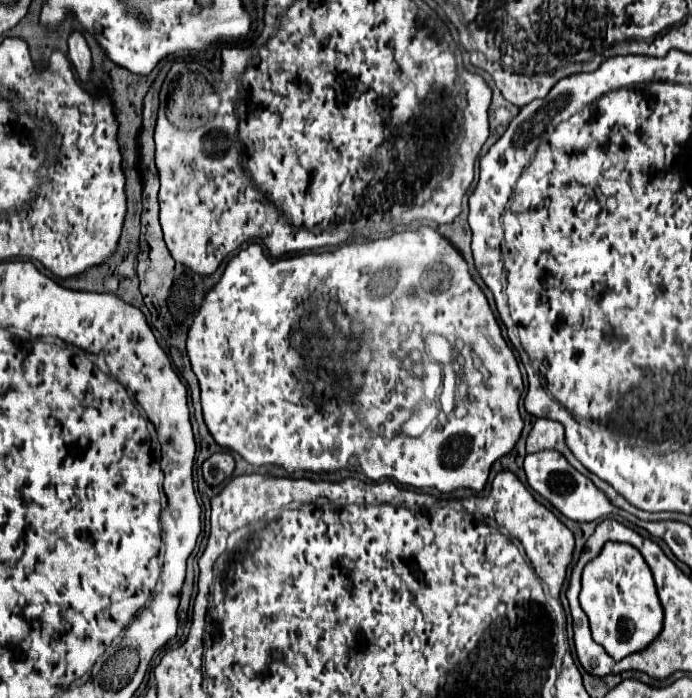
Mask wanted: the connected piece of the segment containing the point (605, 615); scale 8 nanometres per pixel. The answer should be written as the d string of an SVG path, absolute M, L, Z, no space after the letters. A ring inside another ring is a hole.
M615 541L603 545L601 553L583 569L579 601L589 617L593 639L615 661L647 649L663 629L663 607L651 569L633 545Z

